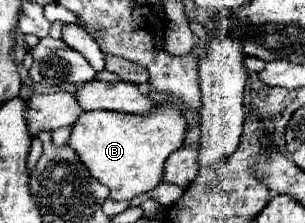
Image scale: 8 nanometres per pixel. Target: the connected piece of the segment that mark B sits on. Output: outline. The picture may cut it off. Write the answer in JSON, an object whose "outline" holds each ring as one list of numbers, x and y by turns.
{"outline":[[168,104,154,108,148,116,134,116,122,112,82,112,74,122,68,146,78,154,86,170,104,186,110,188,114,202,130,202,132,198,154,190,164,172,166,158,178,150,186,136,186,120,180,108]]}

